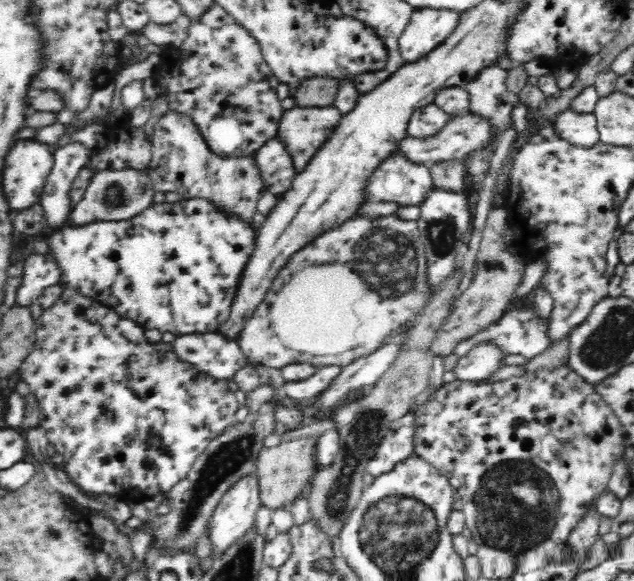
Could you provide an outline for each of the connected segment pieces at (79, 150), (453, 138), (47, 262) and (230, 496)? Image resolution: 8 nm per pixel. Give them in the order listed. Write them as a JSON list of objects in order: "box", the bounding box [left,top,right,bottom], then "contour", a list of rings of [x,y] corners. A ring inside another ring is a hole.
[{"box":[39,142,92,228],"contour":[[[66,142],[53,152],[53,166],[39,203],[43,206],[47,226],[56,228],[69,223],[71,212],[68,190],[80,169],[90,160],[92,151],[78,142]]]},{"box":[394,112,491,167],"contour":[[[470,112],[452,117],[438,131],[438,133],[423,139],[404,138],[399,142],[399,148],[394,151],[394,155],[402,155],[402,158],[410,160],[411,163],[427,167],[446,161],[461,160],[468,152],[479,150],[490,139],[489,133],[491,132],[488,121]]]},{"box":[14,251,60,307],"contour":[[[48,251],[42,254],[44,256],[34,254],[26,258],[24,276],[22,276],[14,306],[29,307],[44,292],[44,288],[60,283],[60,271],[58,265],[54,264],[54,258],[48,254]]]},{"box":[209,473,260,558],"contour":[[[252,473],[238,480],[216,506],[209,530],[212,552],[222,558],[231,544],[255,528],[260,508],[258,478]]]}]

